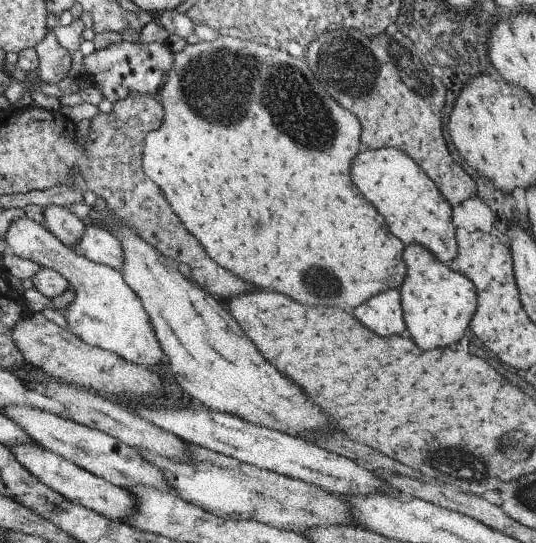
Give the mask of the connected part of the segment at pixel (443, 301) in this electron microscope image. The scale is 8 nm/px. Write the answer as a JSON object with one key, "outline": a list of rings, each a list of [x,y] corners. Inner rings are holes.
{"outline":[[[410,243],[403,248],[406,273],[398,288],[404,326],[420,350],[458,342],[477,305],[475,286],[463,274],[450,270],[426,247]]]}

